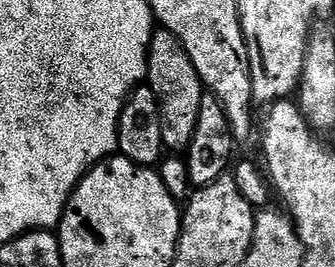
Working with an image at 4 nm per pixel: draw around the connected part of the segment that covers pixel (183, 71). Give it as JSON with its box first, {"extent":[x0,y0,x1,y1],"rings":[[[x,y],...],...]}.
{"extent":[147,30,207,154],"rings":[[[164,30],[153,33],[153,41],[149,47],[149,75],[147,87],[153,91],[159,102],[161,129],[166,149],[173,154],[181,154],[191,146],[191,138],[195,138],[195,122],[199,122],[199,106],[207,95],[195,66],[191,66],[191,58],[187,58],[187,50],[183,50],[175,34]]]}

